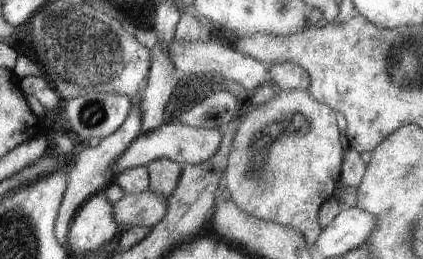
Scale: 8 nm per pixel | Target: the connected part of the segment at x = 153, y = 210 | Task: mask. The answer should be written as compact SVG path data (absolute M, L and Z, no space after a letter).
M152 192L124 194L116 204L112 204L116 224L134 228L152 228L166 214L166 200Z

